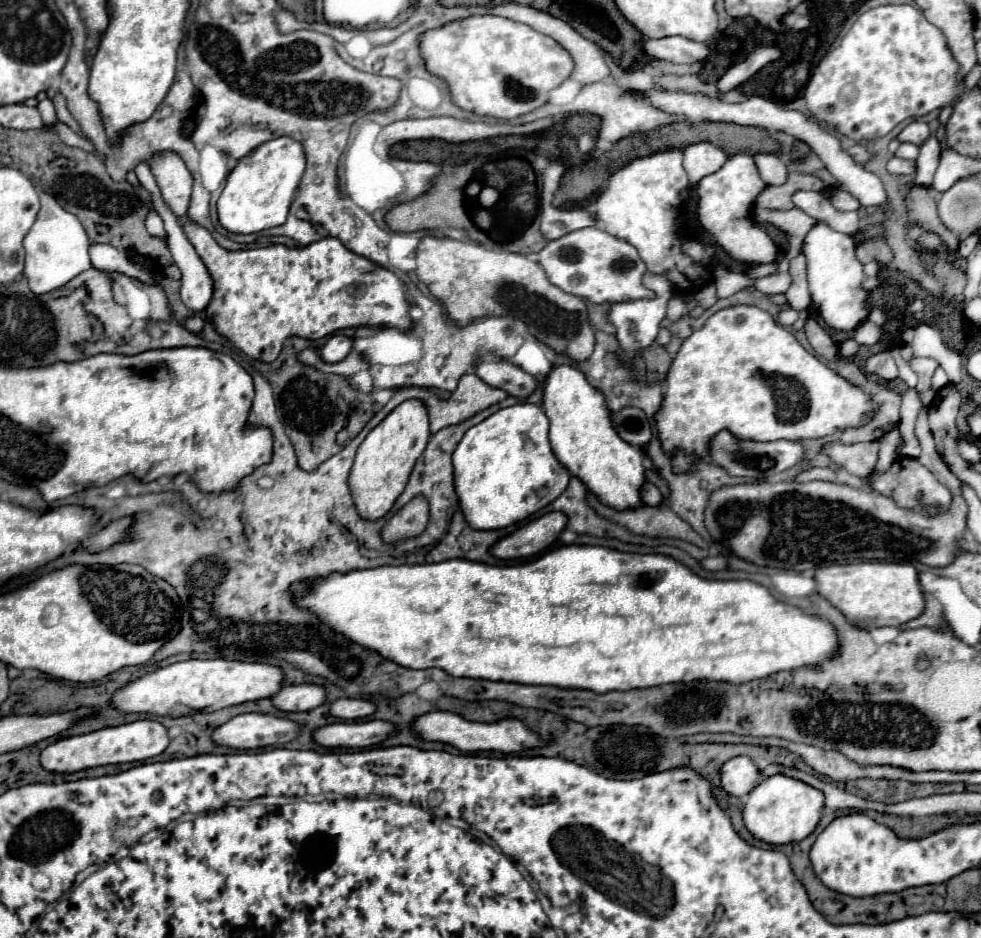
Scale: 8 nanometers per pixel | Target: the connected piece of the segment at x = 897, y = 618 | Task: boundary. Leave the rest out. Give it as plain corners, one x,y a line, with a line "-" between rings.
858,560
847,564
824,564
818,566
814,574
818,594
826,598
832,606
836,606
848,622
856,622
856,626
864,626
866,630
872,630
874,626
902,626
910,622
912,618
920,616
924,610
924,594
918,584
918,572
910,562
886,562
878,560

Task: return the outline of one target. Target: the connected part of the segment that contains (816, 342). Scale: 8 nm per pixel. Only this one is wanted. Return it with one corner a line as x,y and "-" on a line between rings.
810,306
810,310
808,310
808,318
806,318
806,324
804,324
804,332
806,332
806,338
808,338
810,346
822,358
826,358
826,360
840,360
838,346
826,334
826,330
816,322
816,310
814,310
814,306

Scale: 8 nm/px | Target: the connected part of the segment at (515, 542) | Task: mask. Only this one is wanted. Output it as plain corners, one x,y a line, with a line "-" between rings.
548,512
536,520
514,530
510,536
498,540
490,554
496,558
528,558
546,550
566,526
562,512

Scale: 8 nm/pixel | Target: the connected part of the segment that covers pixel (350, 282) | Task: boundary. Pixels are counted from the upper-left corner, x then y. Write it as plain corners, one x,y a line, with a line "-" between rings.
174,152
160,154
150,162
150,168
152,174
156,176
164,200
168,202
170,210
180,218
188,240
194,244
198,256
202,258
210,276
214,278
214,296
206,308
208,320
212,322
212,326
220,336
228,338
246,356
262,362
274,362
282,350
284,340
290,336
318,340
336,330
352,328
352,326
388,326
388,328
398,328
402,332
410,330
412,320
408,314
410,306
406,302
404,284
398,280
394,272
370,262
364,256
350,252
336,238
324,238
304,248
288,248
282,244
274,244
256,250
238,250
238,252
224,250
214,242
214,238
206,228
196,226
186,218
186,208
192,192
192,174
188,172
180,156

